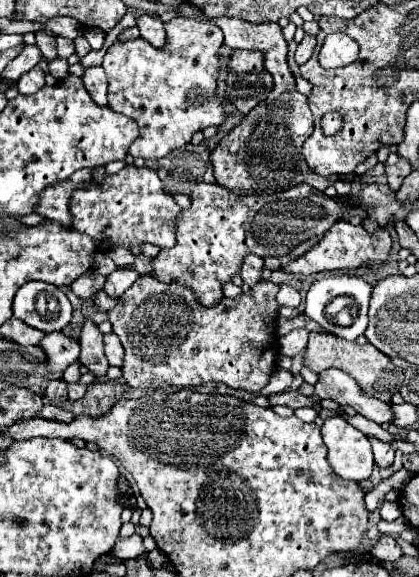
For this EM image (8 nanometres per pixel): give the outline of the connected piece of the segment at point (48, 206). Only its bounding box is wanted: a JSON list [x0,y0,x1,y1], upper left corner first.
[37,168,95,230]

